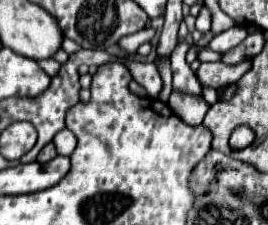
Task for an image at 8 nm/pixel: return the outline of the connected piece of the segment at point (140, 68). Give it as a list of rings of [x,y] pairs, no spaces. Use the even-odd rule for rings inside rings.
[[[125,62],[131,70],[131,76],[137,84],[141,84],[151,98],[157,98],[163,90],[163,80],[153,64],[141,64],[141,62]]]

